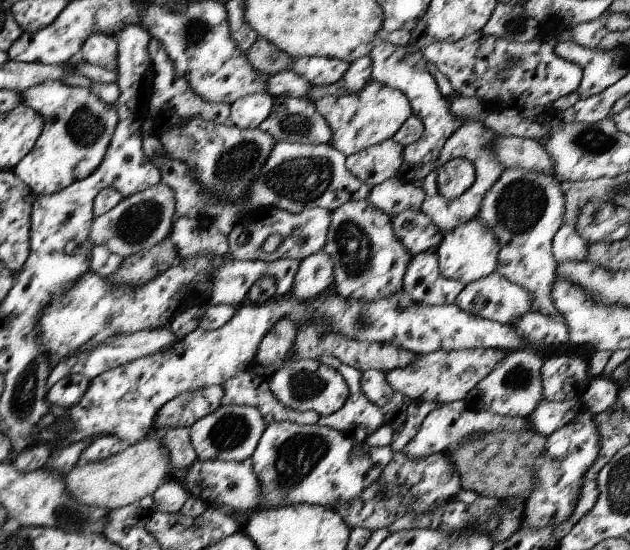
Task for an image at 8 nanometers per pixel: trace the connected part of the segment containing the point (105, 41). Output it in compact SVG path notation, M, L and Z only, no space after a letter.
M92 34L87 38L79 51L79 56L86 62L105 68L117 65L118 42L114 36Z

